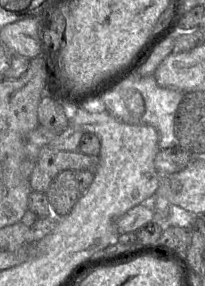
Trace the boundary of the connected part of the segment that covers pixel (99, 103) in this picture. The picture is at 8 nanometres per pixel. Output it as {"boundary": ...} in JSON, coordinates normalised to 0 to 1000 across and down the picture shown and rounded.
{"boundary":[[[663,259],[580,290],[493,339],[439,350],[400,381],[429,388],[522,388],[615,434],[702,434],[751,444],[771,465],[780,521],[873,514],[859,476],[859,395],[902,325],[893,318],[785,304],[746,266],[698,269]]]}

